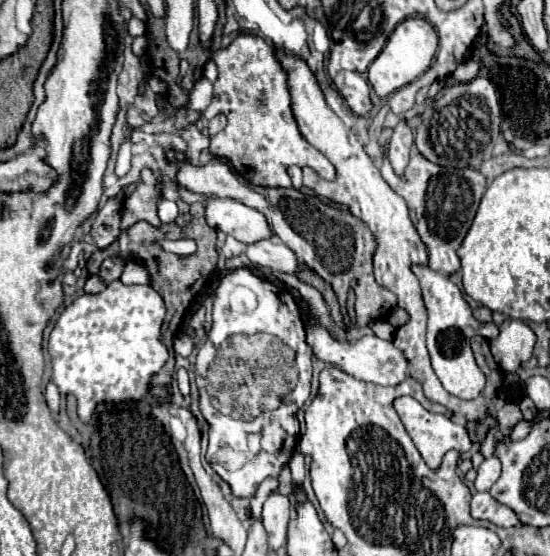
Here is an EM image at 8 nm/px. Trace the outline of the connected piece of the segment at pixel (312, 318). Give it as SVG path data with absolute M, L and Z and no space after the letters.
M301 300L301 310L303 310L303 322L305 322L305 342L311 346L313 356L317 360L337 364L349 376L353 376L357 380L363 380L363 382L373 382L373 384L379 384L379 386L393 386L393 384L403 382L407 378L405 356L393 346L393 342L379 340L373 334L363 336L357 342L335 340L331 336L331 332L325 326L321 326L319 318L311 312L311 306L309 306L307 300Z

